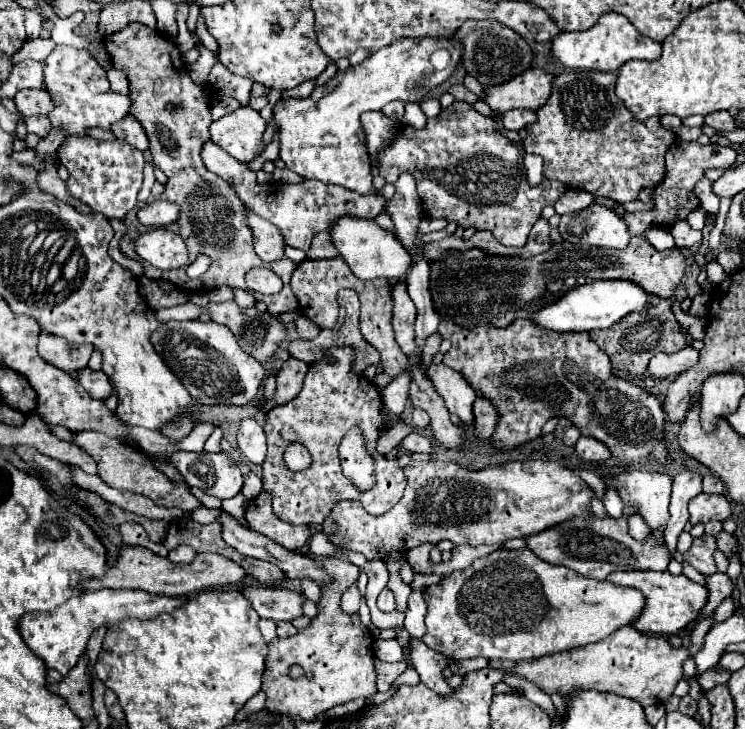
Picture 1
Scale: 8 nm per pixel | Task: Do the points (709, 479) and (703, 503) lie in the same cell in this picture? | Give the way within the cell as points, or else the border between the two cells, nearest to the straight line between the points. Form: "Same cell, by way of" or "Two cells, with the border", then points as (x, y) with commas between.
Two cells, with the border (703, 491), (708, 494), (725, 495)

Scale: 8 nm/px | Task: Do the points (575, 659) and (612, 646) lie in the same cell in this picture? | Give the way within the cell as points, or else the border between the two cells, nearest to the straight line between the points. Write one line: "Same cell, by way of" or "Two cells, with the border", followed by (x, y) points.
Same cell, by way of (612, 654)

